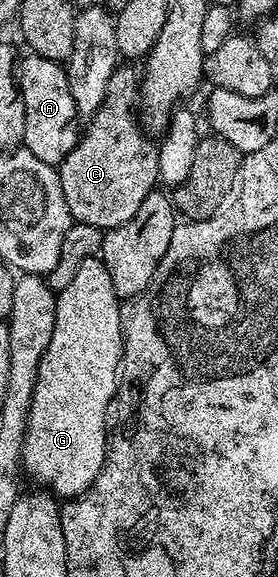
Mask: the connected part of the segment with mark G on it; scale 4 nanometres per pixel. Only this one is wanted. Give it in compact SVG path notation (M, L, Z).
M98 256L84 260L72 284L57 291L56 297L56 324L52 328L52 340L48 340L48 348L40 360L36 388L32 392L22 468L25 477L30 477L34 484L48 488L59 499L69 500L77 498L94 483L106 462L106 409L118 390L118 370L122 366L122 307L116 288L112 288L112 276L108 276L108 268Z

